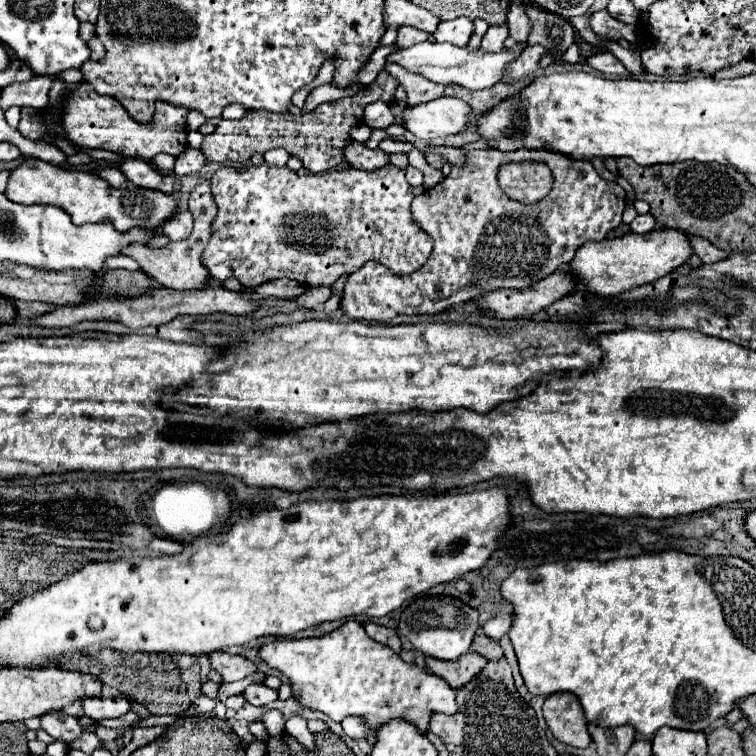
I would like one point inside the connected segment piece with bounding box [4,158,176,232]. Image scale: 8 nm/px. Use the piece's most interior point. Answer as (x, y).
(87, 198)

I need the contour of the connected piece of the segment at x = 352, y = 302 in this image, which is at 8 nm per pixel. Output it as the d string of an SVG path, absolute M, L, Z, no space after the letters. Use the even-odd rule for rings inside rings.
M520 148L514 152L481 149L467 153L466 166L453 166L450 174L436 184L434 188L416 196L412 202L414 220L434 238L434 250L428 262L408 276L392 274L384 264L368 260L358 272L352 272L346 280L344 294L340 300L340 310L354 318L366 322L386 322L396 316L422 316L438 314L448 310L454 304L470 302L486 292L500 288L528 288L530 284L550 276L560 266L568 264L584 242L602 240L612 228L622 222L622 212L626 208L626 192L616 182L604 180L596 174L590 162L574 162L566 156L558 156L550 150L530 150ZM506 160L540 160L546 162L554 172L554 186L546 200L540 200L534 206L524 206L510 200L496 182L498 166ZM496 218L496 238L492 236L492 222Z

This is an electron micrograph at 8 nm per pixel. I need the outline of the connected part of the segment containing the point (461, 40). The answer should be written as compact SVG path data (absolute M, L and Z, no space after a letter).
M454 18L440 22L436 32L432 32L432 38L436 42L450 42L458 46L466 46L472 36L472 20L468 18Z

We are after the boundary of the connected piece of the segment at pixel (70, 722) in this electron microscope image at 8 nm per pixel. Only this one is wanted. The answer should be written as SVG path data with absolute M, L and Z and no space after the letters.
M48 712L42 716L42 728L60 742L74 742L74 738L78 738L82 734L82 726L78 722L78 718L66 714L66 712Z

